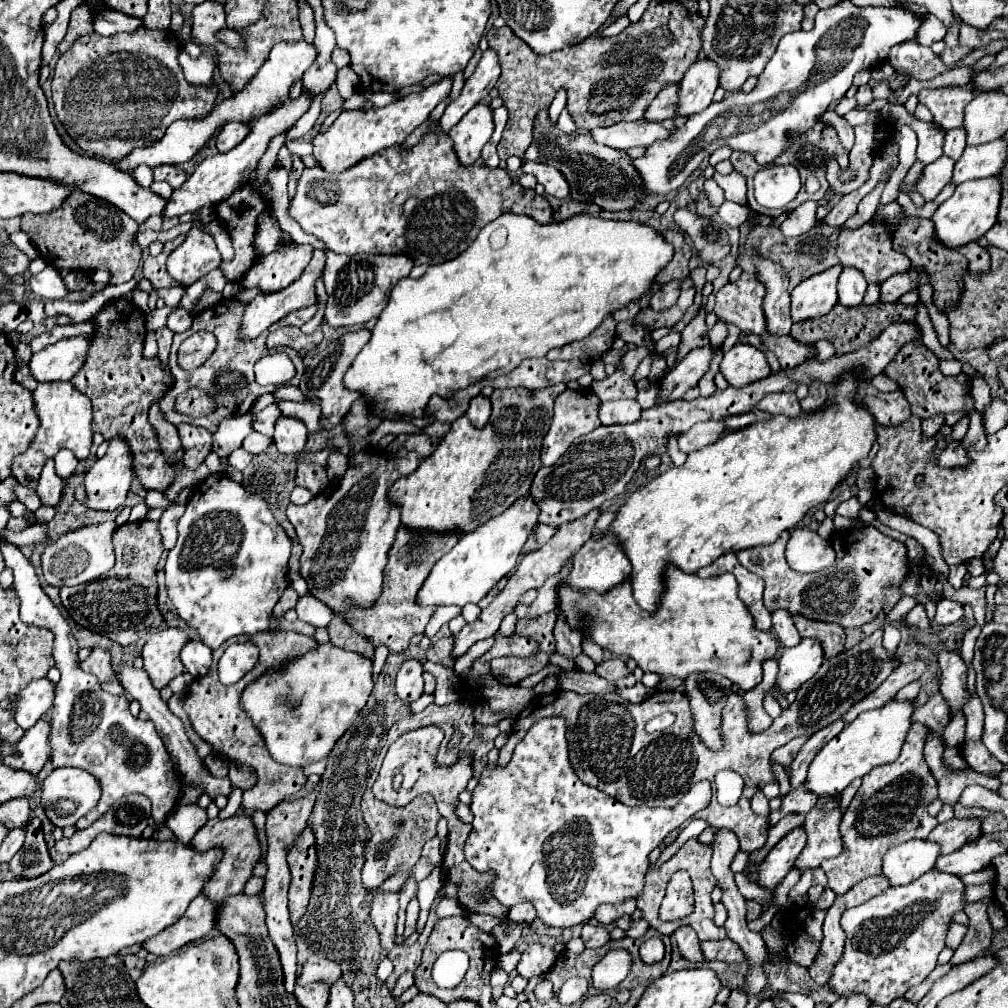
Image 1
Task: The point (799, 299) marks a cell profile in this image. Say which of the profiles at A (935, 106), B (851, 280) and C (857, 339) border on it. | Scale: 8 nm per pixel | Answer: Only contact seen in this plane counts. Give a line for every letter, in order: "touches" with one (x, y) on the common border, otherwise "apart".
A: apart
B: touches (837, 284)
C: touches (816, 317)

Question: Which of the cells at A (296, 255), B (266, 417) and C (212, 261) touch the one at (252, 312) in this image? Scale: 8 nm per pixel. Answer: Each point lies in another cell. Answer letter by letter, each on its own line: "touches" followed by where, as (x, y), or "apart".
A: touches (292, 281)
B: apart
C: apart

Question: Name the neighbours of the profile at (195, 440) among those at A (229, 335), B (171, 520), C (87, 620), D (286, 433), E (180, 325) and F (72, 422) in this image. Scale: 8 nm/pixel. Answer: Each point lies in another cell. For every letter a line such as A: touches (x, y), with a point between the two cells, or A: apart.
A: touches (196, 426)
B: apart
C: apart
D: apart
E: apart
F: apart

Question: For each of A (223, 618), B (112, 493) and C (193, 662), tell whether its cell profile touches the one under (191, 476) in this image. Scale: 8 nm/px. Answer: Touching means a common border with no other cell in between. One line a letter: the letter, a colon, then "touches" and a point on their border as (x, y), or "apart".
A: touches (201, 480)
B: apart
C: apart

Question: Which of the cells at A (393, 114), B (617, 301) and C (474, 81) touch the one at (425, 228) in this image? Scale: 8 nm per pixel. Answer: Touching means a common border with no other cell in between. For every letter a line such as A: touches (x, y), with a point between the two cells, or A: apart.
A: touches (356, 163)
B: touches (485, 226)
C: touches (438, 132)

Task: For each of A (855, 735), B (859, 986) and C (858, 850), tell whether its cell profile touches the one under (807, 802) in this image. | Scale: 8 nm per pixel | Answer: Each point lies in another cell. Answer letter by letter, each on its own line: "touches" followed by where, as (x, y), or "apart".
A: touches (809, 791)
B: apart
C: apart

